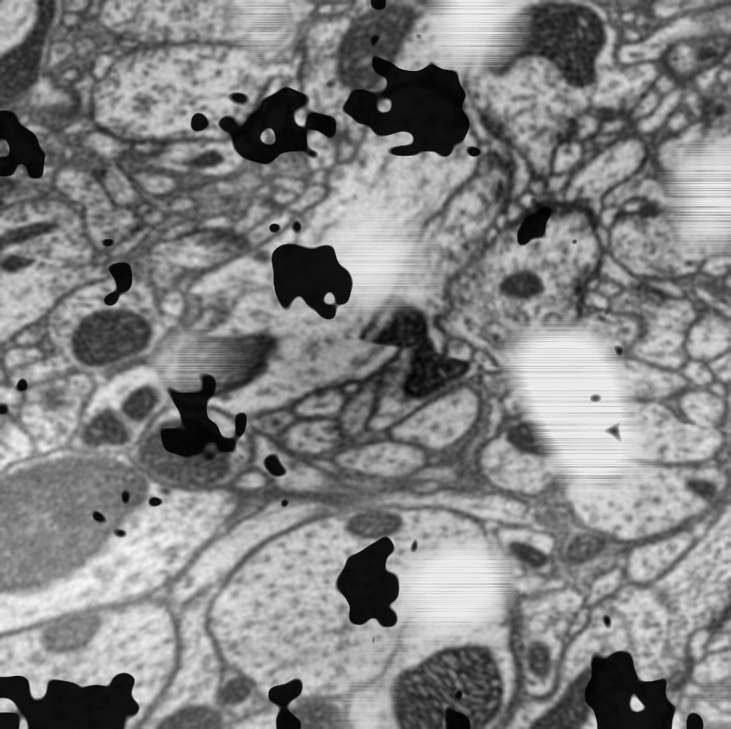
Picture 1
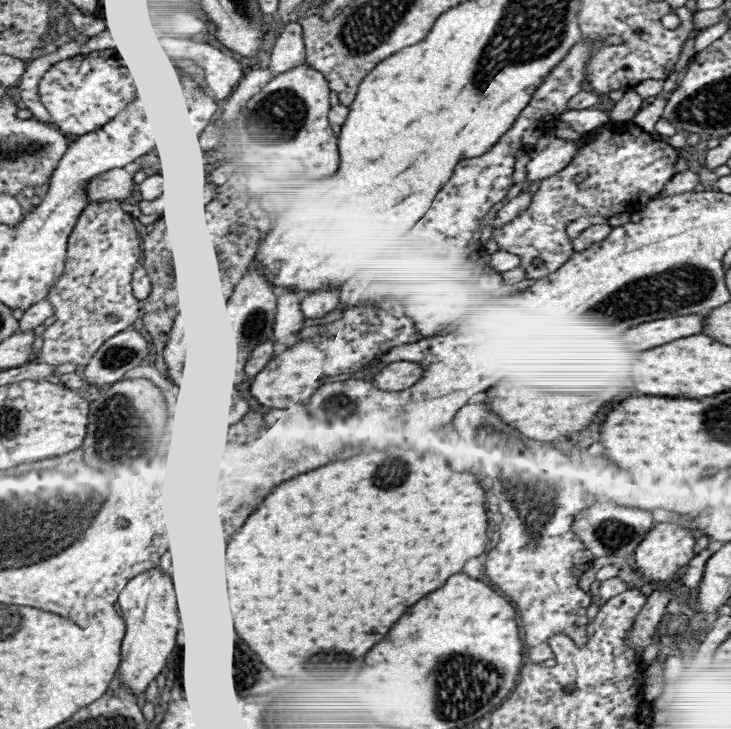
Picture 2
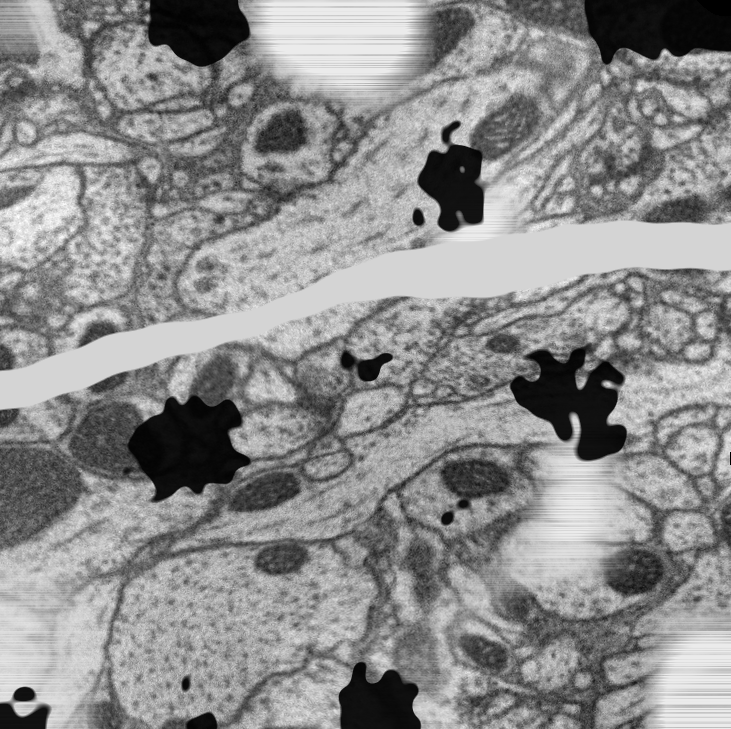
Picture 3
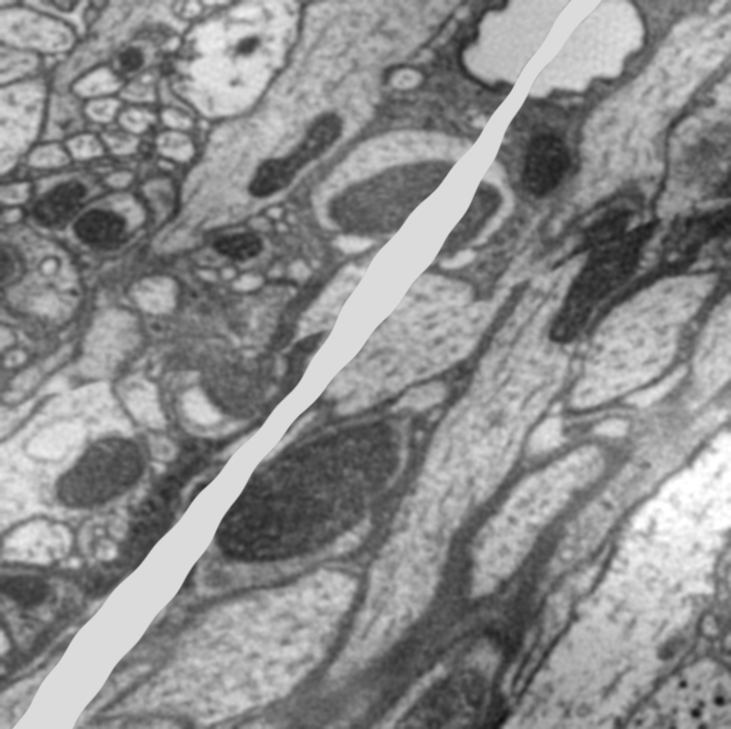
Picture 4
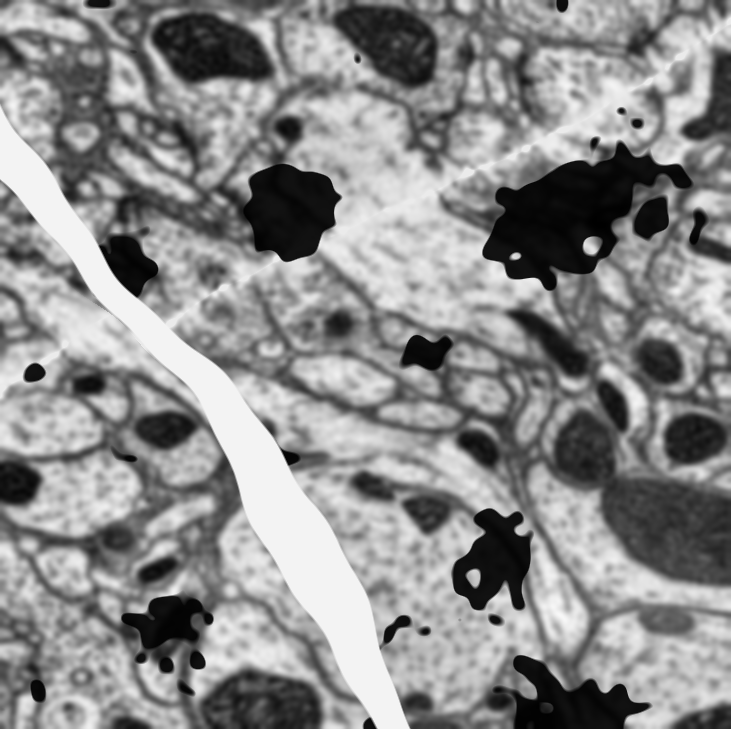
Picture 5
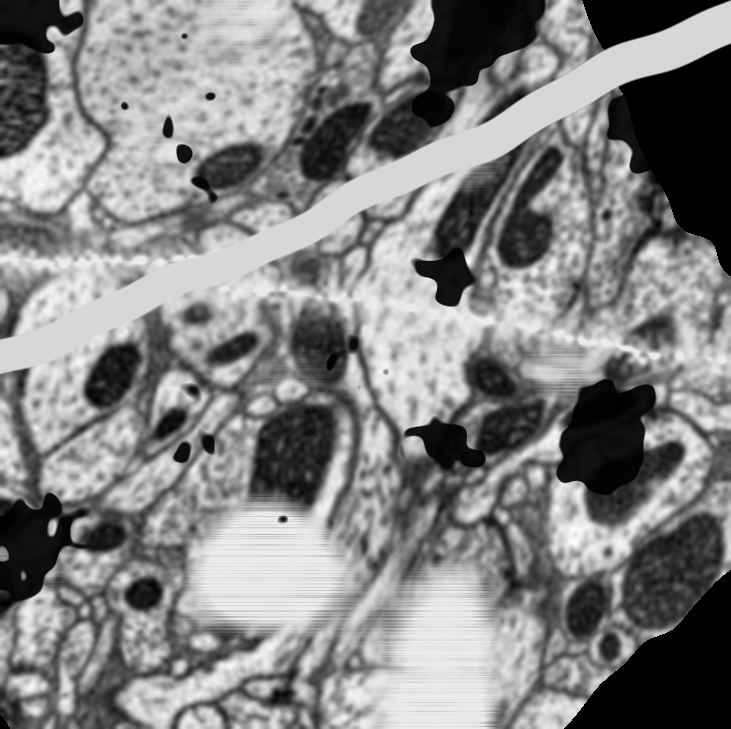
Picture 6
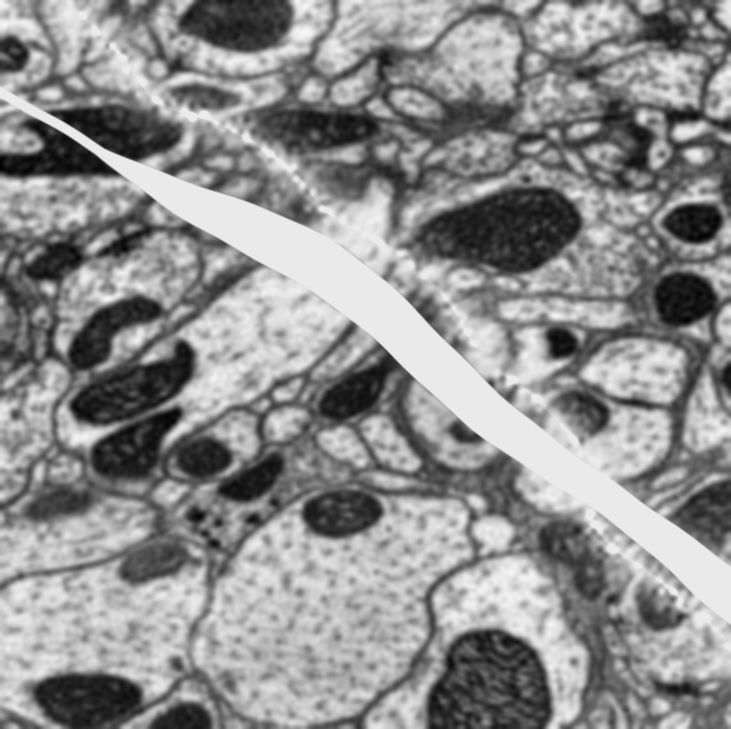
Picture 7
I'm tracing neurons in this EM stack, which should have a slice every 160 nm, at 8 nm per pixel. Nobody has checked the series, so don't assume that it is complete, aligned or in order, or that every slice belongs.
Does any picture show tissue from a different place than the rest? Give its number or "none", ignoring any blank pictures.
4

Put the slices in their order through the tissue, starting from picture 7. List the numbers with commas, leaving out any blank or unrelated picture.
7, 6, 1, 5, 3, 2

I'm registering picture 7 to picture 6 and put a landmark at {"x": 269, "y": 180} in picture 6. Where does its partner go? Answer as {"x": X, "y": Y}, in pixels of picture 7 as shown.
{"x": 321, "y": 474}

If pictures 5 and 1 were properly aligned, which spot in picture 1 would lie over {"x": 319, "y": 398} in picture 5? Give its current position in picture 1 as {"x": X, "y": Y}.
{"x": 468, "y": 418}

